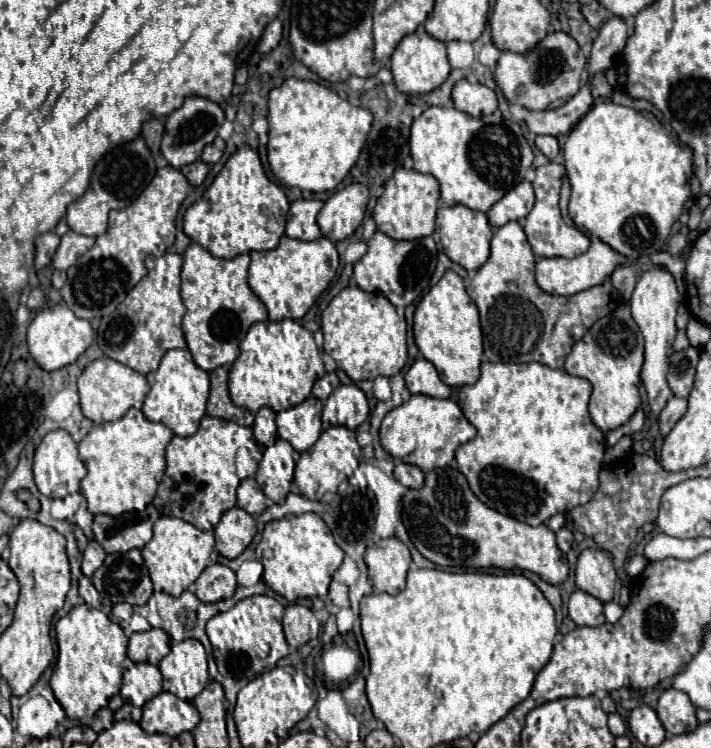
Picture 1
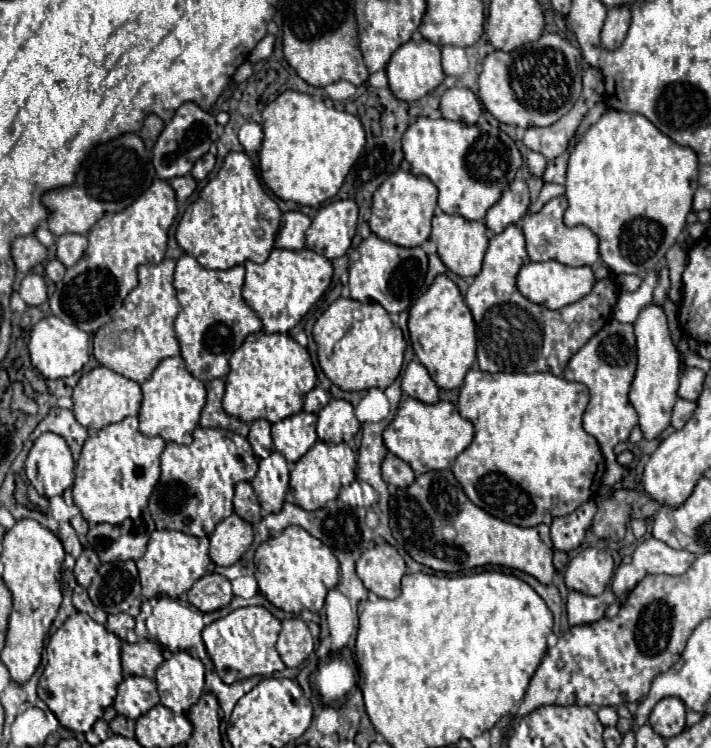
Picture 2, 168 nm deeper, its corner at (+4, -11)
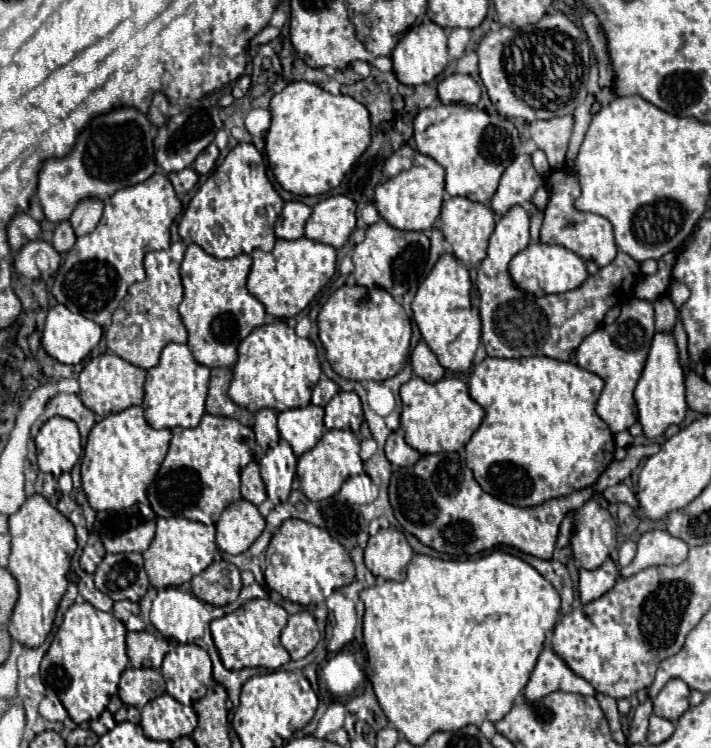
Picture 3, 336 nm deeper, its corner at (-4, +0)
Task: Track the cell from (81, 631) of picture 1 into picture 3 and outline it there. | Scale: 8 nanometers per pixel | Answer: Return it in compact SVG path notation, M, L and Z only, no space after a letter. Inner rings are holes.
M82 601L74 603L40 665L40 677L48 689L52 689L74 723L98 719L108 707L110 697L118 691L120 675L128 667L126 652L127 630L112 613L104 613L94 605Z

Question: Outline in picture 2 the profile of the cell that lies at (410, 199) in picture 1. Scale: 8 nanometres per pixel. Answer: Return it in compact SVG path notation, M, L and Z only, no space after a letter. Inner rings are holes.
M398 170L382 182L382 186L372 196L372 216L370 216L370 230L396 246L414 248L428 240L430 236L430 220L434 216L437 206L438 188L426 178L416 176L406 170Z

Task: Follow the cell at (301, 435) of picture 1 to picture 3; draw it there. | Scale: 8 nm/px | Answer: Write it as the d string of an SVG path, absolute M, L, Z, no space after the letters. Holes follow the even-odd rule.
M306 405L300 409L288 409L278 413L280 437L292 445L292 451L300 457L324 435L324 409Z

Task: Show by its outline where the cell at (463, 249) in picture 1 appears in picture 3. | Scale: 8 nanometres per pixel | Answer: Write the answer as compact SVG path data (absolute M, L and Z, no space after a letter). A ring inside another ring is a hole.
M452 197L442 205L442 213L440 213L440 231L444 235L444 239L452 245L454 255L462 261L462 263L470 263L470 265L478 265L486 259L486 249L488 249L488 239L494 231L494 213L488 205L480 205L474 201L468 201L466 197Z

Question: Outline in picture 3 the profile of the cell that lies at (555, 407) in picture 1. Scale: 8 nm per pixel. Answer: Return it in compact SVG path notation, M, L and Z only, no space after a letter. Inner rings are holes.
M486 357L478 363L470 373L468 389L470 397L486 411L486 417L463 450L466 465L472 469L478 485L500 501L524 509L592 487L612 463L616 447L608 425L594 411L602 387L604 381L596 373L548 357Z

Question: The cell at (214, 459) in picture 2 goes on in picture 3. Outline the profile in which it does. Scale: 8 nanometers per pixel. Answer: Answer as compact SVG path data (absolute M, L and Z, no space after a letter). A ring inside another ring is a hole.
M206 413L200 425L194 429L184 429L184 427L172 429L170 449L154 483L148 489L148 501L158 517L184 517L184 519L200 521L204 525L214 525L220 513L230 503L236 503L242 497L240 495L240 471L254 459L256 459L256 439L250 427L244 427L236 419L216 417L216 415Z

